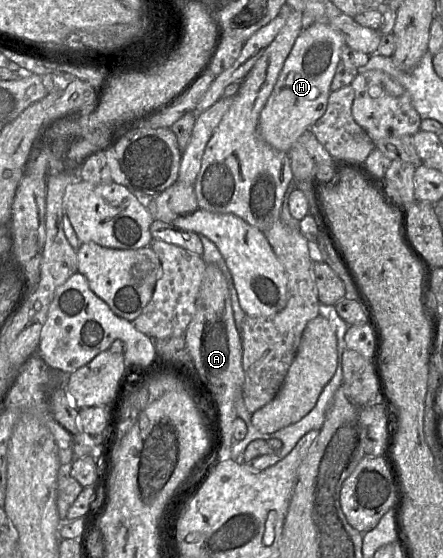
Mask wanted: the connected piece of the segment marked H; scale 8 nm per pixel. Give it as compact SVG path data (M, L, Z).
M314 22L302 29L259 116L259 134L269 145L288 152L297 139L323 116L344 46L342 36L327 24Z

